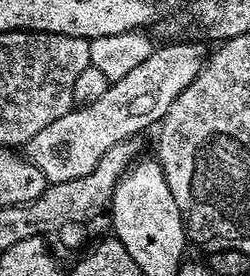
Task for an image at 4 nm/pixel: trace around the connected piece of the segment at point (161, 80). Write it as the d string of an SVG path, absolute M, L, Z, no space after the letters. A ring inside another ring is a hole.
M203 42L200 43L168 43L165 47L157 46L150 57L139 63L127 77L122 77L122 81L109 83L106 93L102 93L98 101L74 107L66 116L46 125L46 129L41 129L35 137L30 137L30 141L22 148L24 158L38 165L49 183L77 180L92 172L106 150L123 140L139 136L142 134L140 132L150 126L153 128L164 119L174 97L178 97L178 93L182 93L182 89L186 89L186 85L190 85L190 81L194 81L194 77L198 77L198 73L204 68L204 60L208 58L210 51L203 47Z

